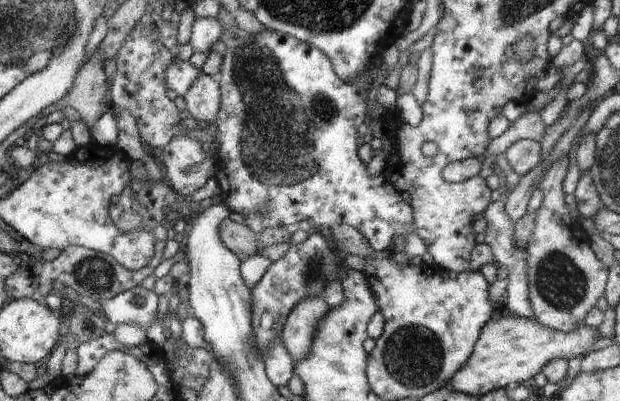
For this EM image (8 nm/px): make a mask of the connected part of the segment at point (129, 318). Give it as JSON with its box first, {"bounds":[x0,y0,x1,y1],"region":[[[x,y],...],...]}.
{"bounds":[99,285,159,330],"region":[[[141,285],[128,291],[117,293],[110,299],[99,299],[107,321],[113,324],[136,324],[145,330],[149,328],[157,314],[159,295]]]}

